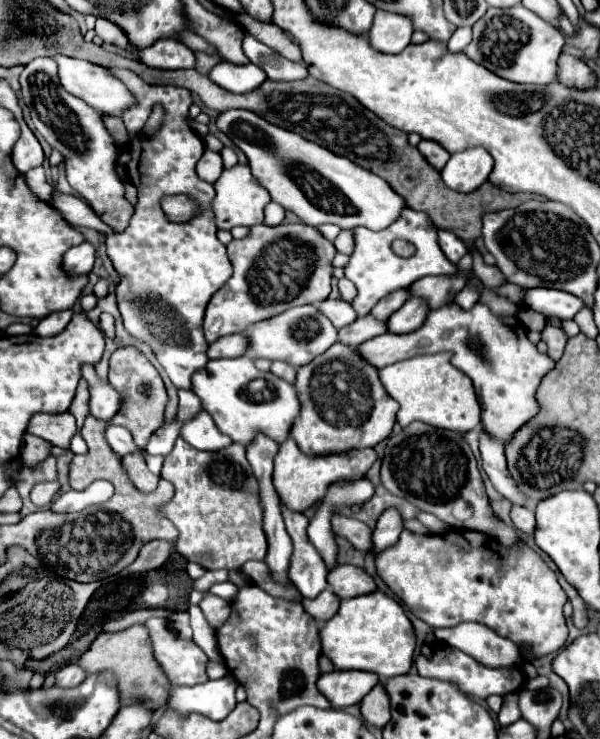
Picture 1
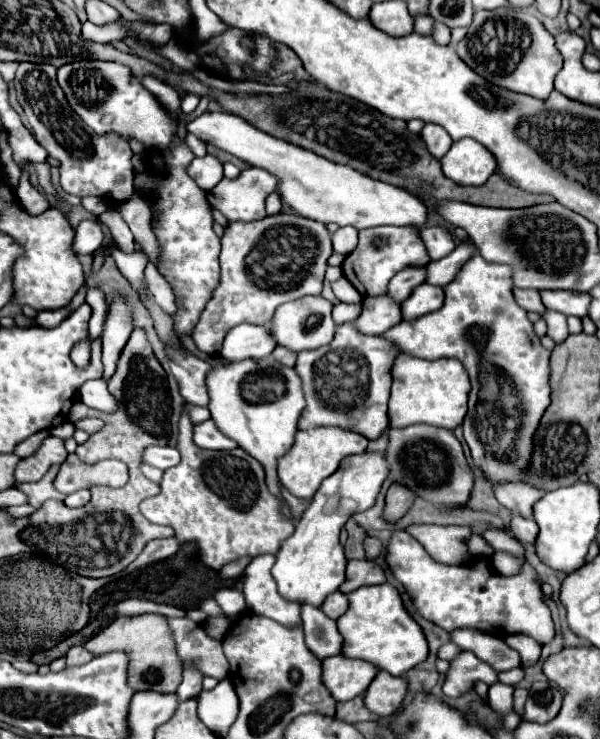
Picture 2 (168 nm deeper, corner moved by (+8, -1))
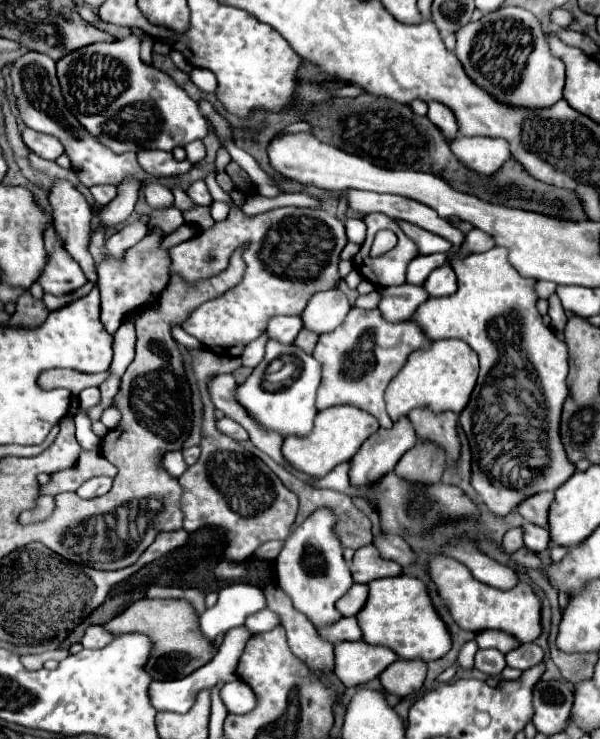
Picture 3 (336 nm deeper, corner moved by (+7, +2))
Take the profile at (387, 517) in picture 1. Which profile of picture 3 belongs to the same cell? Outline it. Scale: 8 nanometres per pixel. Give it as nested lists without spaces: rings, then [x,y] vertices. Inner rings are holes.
[[[423,441],[401,457],[395,467],[395,473],[399,473],[399,477],[403,477],[405,481],[433,485],[441,481],[445,465],[447,463],[443,451],[437,445]]]

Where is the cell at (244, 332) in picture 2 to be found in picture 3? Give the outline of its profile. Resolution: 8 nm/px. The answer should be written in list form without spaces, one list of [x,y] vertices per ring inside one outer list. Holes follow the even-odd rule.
[[[295,315],[295,317],[271,317],[267,321],[267,329],[265,329],[265,335],[269,339],[275,339],[283,345],[289,345],[293,343],[293,339],[297,337],[297,333],[301,331],[301,319]]]

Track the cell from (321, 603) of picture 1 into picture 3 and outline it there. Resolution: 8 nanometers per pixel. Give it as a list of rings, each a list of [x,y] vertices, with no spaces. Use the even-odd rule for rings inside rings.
[[[355,583],[339,601],[337,601],[337,609],[343,617],[353,617],[367,601],[367,585],[359,585]]]

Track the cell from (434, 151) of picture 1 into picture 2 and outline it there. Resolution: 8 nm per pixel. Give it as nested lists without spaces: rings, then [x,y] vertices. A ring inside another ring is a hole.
[[[426,124],[424,128],[422,128],[422,138],[426,140],[426,146],[430,148],[430,154],[434,154],[434,158],[442,158],[448,150],[450,150],[450,146],[452,146],[452,138],[448,136],[448,132],[442,128],[442,126],[438,126],[438,124]]]

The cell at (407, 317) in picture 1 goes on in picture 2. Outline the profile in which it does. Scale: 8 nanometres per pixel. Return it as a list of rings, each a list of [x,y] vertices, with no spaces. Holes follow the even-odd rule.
[[[420,284],[408,300],[402,302],[404,318],[420,318],[422,314],[434,312],[444,304],[444,290],[434,284]]]

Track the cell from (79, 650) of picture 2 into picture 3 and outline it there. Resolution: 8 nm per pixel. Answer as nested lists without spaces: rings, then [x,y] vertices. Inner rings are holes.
[[[93,625],[93,627],[89,627],[89,629],[85,631],[85,635],[83,635],[83,639],[81,639],[81,645],[83,645],[85,649],[101,649],[101,647],[105,647],[109,641],[113,641],[113,635],[107,633],[103,627]]]

